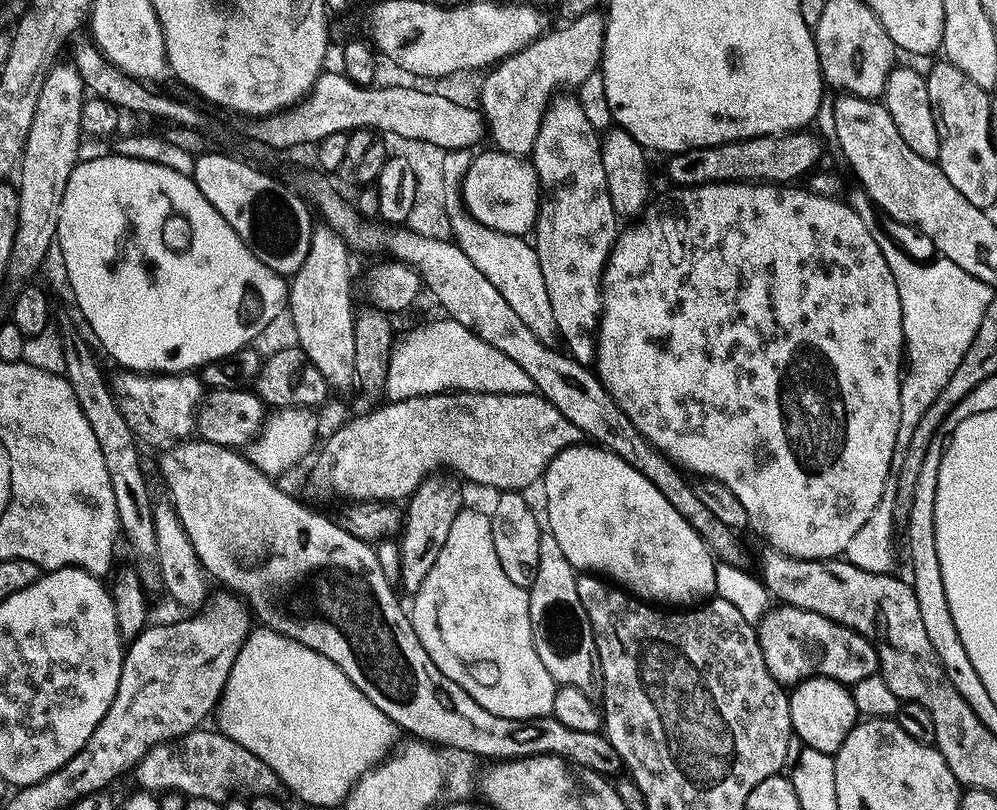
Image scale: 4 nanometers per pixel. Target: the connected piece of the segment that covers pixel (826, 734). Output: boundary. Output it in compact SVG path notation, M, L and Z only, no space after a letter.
M809 676L788 692L790 722L795 739L805 748L834 754L846 734L858 723L858 713L851 691L829 676Z

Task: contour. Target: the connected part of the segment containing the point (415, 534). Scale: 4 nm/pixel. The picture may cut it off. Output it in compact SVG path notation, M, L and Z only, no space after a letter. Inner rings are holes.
M446 474L425 477L407 501L408 512L406 508L400 534L402 540L398 563L401 566L401 576L398 584L401 589L404 587L408 594L415 594L422 586L426 574L430 574L430 567L434 564L438 550L446 542L447 535L450 534L454 518L463 509L459 481L452 476L448 478L440 475Z

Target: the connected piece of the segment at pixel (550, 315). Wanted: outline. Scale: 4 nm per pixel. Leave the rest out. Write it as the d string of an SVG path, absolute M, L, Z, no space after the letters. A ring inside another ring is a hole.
M457 148L445 151L441 155L444 204L451 224L452 238L469 260L502 294L509 306L522 318L525 326L534 333L543 346L557 349L562 342L560 331L554 319L554 312L550 309L546 282L543 281L542 268L538 263L535 247L525 237L510 235L478 223L465 210L462 201L462 182L473 157L473 151L470 148Z

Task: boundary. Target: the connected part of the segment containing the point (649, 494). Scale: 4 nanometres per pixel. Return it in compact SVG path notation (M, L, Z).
M581 442L578 444L575 444L574 446L570 446L566 450L562 450L557 454L553 460L550 461L548 464L548 469L543 474L542 477L542 485L544 484L544 500L546 503L548 503L548 524L546 520L546 528L547 531L552 532L555 541L558 542L558 545L562 548L562 553L565 554L566 558L569 559L569 561L572 563L572 567L579 570L581 573L584 574L595 574L601 578L607 578L611 583L621 587L624 589L625 592L645 601L645 602L651 602L653 605L656 606L696 606L699 605L701 602L707 601L709 597L713 595L716 591L716 565L717 561L714 559L713 551L709 548L707 542L705 542L702 537L699 536L698 533L695 532L694 526L690 524L690 522L687 521L686 518L682 516L682 514L678 514L677 510L674 510L674 506L670 504L662 496L662 491L658 490L658 487L654 486L653 482L650 482L650 480L646 477L644 477L642 474L638 472L633 466L630 466L627 464L627 462L623 461L622 458L619 457L618 453L610 452L604 447L597 446L595 443L592 442Z

